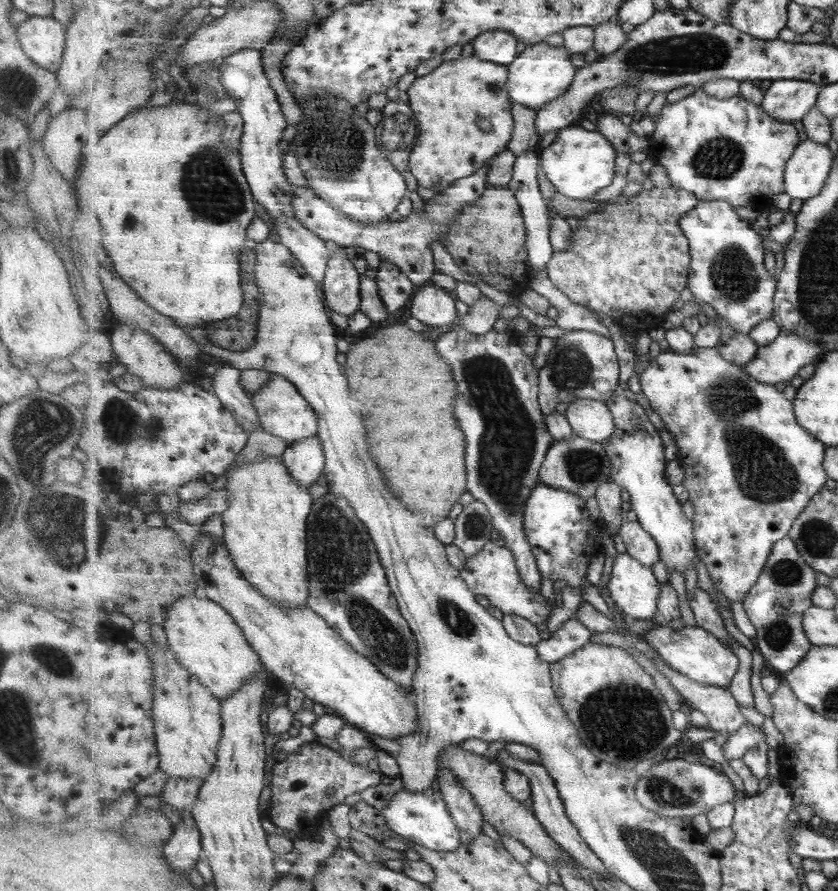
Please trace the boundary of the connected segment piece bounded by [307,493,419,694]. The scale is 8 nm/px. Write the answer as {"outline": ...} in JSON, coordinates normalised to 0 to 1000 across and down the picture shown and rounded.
{"outline":[[[390,553],[385,559],[375,562],[368,586],[368,623],[370,644],[370,667],[366,681],[381,690],[385,690],[391,699],[414,722],[428,731],[428,734],[443,740],[447,747],[468,764],[479,767],[494,779],[494,756],[500,750],[500,721],[489,699],[480,690],[476,676],[467,663],[461,636],[450,622],[450,615],[436,593],[436,588],[426,581],[424,572],[413,559],[405,559]]]}

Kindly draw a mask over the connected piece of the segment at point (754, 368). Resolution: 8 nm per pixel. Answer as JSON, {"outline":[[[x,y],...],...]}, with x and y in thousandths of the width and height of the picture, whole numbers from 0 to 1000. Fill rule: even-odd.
{"outline":[[[932,374],[920,386],[906,389],[901,402],[887,414],[906,430],[940,431],[958,411],[975,404],[980,387],[950,375]]]}

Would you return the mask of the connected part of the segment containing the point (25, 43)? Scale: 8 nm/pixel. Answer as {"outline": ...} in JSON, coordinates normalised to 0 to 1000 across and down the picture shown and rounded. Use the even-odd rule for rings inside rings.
{"outline":[[[33,18],[18,33],[30,63],[44,74],[64,82],[74,66],[79,30],[60,18]]]}

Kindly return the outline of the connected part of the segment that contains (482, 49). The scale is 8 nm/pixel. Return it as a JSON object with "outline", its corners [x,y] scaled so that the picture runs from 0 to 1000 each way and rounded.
{"outline":[[[581,35],[563,48],[566,63],[581,70],[604,74],[612,72],[617,62],[618,43],[605,35]]]}

